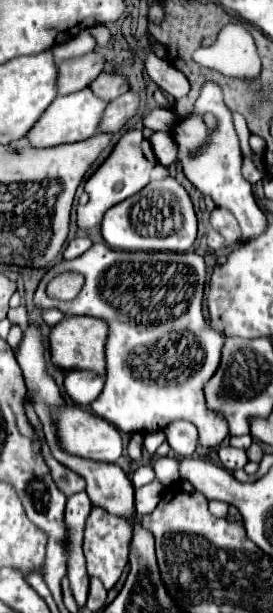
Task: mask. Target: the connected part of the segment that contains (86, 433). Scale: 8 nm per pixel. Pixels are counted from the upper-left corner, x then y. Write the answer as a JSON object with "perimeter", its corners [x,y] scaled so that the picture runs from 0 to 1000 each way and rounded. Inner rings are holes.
{"perimeter":[[[249,661],[234,667],[198,667],[198,680],[205,680],[220,719],[234,723],[234,732],[249,732],[249,739],[352,749],[352,752],[388,752],[388,755],[425,755],[432,746],[447,742],[454,719],[447,719],[440,703],[410,690],[366,684],[359,677],[337,677],[293,664]]]}

